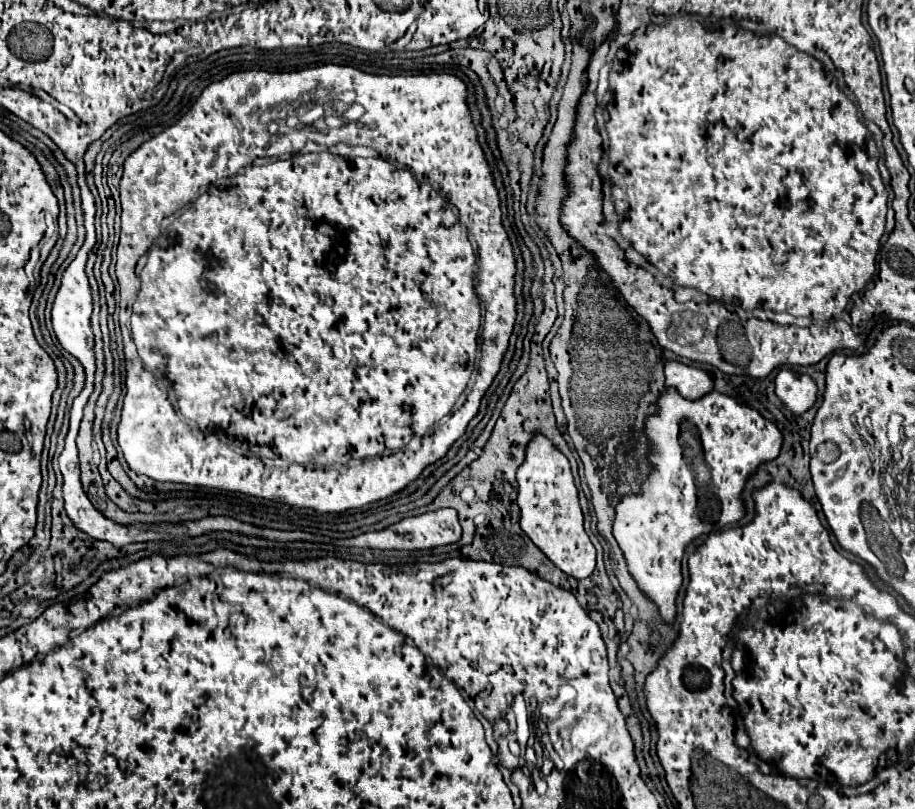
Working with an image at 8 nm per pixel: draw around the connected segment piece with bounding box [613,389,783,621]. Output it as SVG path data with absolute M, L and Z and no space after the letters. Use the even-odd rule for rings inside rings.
M667 389L659 399L659 413L647 417L645 421L645 435L651 443L651 465L653 473L643 483L641 495L623 497L621 503L615 507L615 523L613 535L623 549L625 561L629 565L631 575L641 585L641 589L659 605L661 617L665 621L673 621L675 617L675 597L681 587L681 559L685 547L691 539L719 529L723 525L735 523L743 517L741 505L741 489L749 473L757 469L759 463L775 459L781 449L781 433L775 423L763 419L755 409L739 405L735 399L711 391L709 395L689 401L683 399L677 391ZM701 455L705 459L705 475L701 473Z

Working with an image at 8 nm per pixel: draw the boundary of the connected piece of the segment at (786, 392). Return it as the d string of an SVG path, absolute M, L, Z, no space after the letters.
M781 369L775 377L775 387L777 397L795 415L809 411L817 401L817 385L807 375L797 375L789 369Z

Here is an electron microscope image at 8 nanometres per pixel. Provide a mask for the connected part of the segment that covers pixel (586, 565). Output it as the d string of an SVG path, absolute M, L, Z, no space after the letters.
M535 433L531 443L525 451L525 461L517 469L517 503L521 507L521 529L533 539L533 543L567 575L575 579L585 579L595 569L595 547L589 539L589 535L583 529L583 511L579 505L579 493L573 483L571 467L565 455L553 445L551 439L543 437L543 433Z

